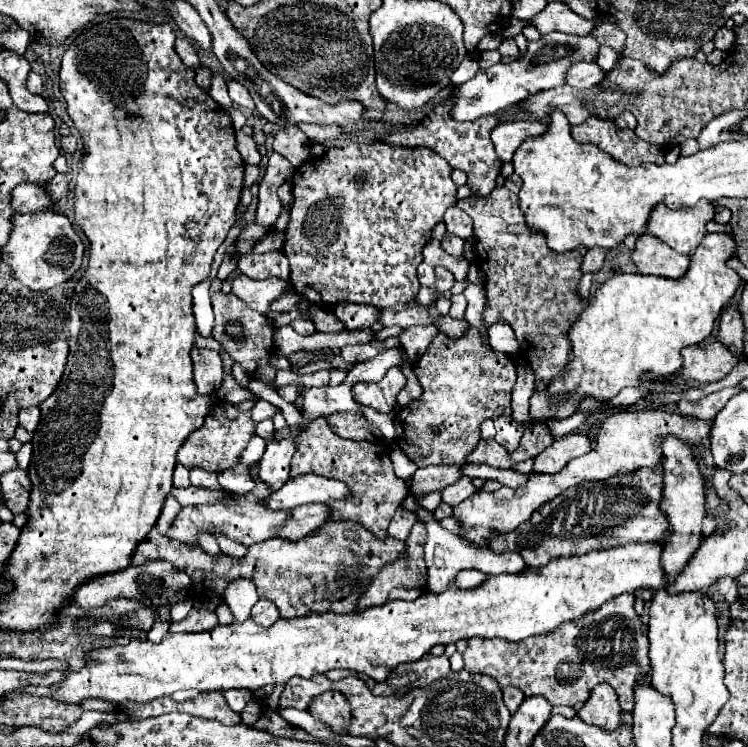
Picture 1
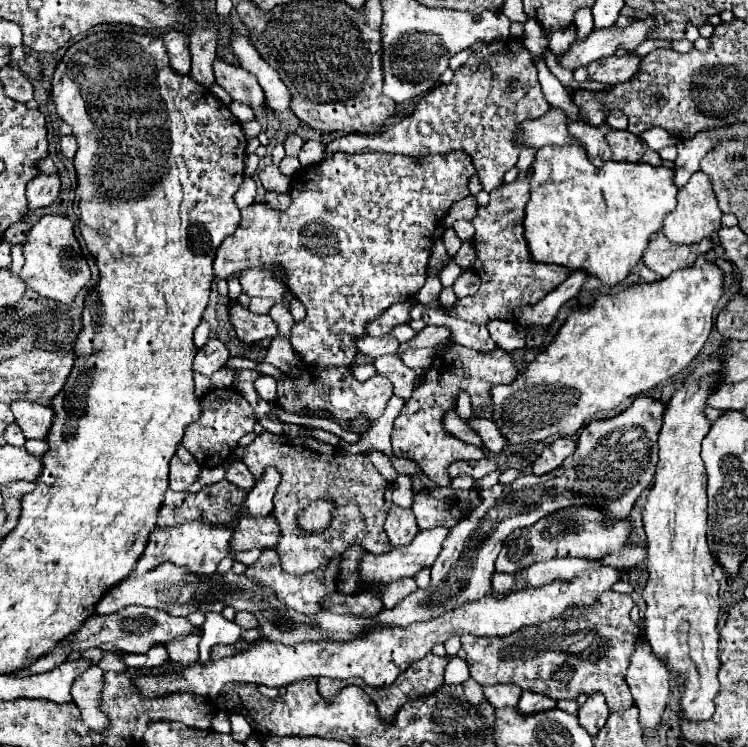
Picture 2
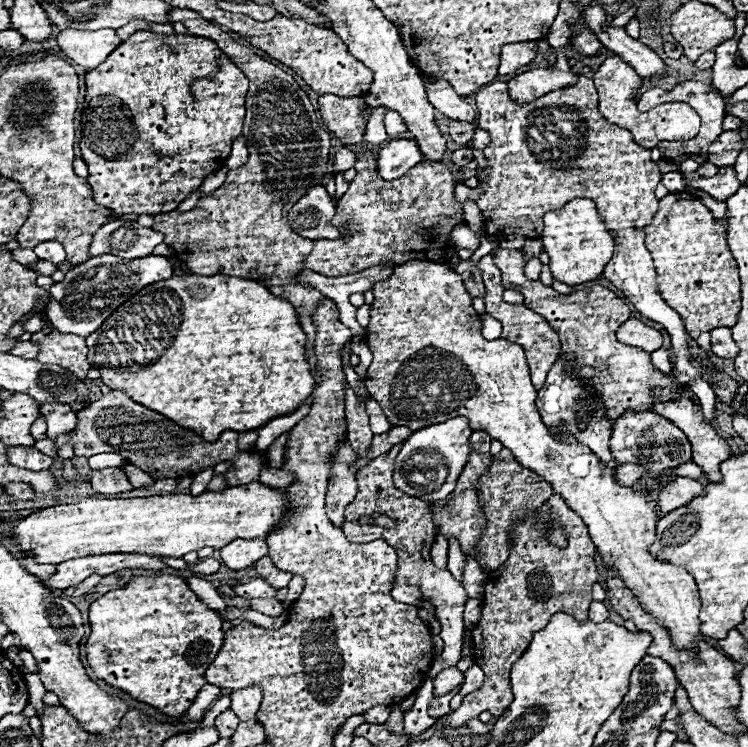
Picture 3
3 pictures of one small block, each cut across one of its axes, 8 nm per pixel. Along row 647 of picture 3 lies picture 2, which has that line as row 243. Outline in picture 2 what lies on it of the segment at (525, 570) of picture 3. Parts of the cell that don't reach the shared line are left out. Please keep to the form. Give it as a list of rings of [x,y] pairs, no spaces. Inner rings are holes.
[[[520,172],[518,178],[512,184],[502,184],[500,188],[490,192],[488,206],[478,206],[478,212],[472,220],[476,234],[474,234],[474,248],[476,248],[476,262],[474,270],[482,280],[480,290],[474,296],[466,296],[458,300],[454,308],[448,308],[446,312],[456,312],[456,316],[468,320],[474,326],[488,326],[492,320],[516,320],[514,310],[522,306],[534,306],[538,304],[548,292],[552,292],[558,284],[562,284],[568,278],[568,270],[558,264],[538,264],[532,260],[532,254],[528,252],[528,244],[524,240],[524,206],[528,202],[528,174]]]

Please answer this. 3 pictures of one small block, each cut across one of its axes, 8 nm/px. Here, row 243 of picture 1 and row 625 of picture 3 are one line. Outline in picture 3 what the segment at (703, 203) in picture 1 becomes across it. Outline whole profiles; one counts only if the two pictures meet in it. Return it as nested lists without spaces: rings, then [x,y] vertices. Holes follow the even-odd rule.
[[[412,260],[412,262],[406,262],[406,264],[396,266],[394,272],[392,272],[392,276],[390,276],[386,282],[374,284],[372,292],[374,292],[374,302],[372,302],[372,310],[370,310],[370,324],[368,324],[368,328],[366,328],[366,344],[368,344],[368,348],[370,348],[370,352],[372,352],[374,358],[372,358],[372,364],[370,364],[370,368],[368,368],[368,376],[366,376],[366,380],[364,380],[364,386],[366,386],[368,394],[370,394],[370,398],[376,400],[376,402],[382,406],[382,410],[384,410],[384,414],[388,416],[390,424],[392,424],[392,426],[408,426],[410,430],[416,432],[416,430],[420,430],[420,428],[426,428],[426,426],[432,426],[432,424],[440,424],[440,422],[450,420],[450,418],[456,418],[456,416],[466,416],[472,430],[486,430],[494,440],[500,440],[500,442],[504,444],[504,448],[508,448],[508,450],[514,454],[514,458],[516,458],[516,462],[518,462],[520,466],[524,466],[524,468],[536,472],[542,480],[546,480],[546,482],[552,486],[552,490],[554,490],[556,494],[560,494],[560,498],[568,504],[568,508],[574,510],[574,512],[584,520],[584,524],[590,528],[590,536],[592,536],[592,540],[594,540],[594,544],[596,544],[596,548],[598,548],[598,554],[602,556],[602,564],[604,564],[608,570],[612,570],[612,572],[636,594],[640,606],[642,606],[650,616],[654,616],[658,622],[662,622],[662,624],[668,628],[668,632],[670,632],[670,636],[672,636],[674,648],[678,648],[678,650],[694,650],[694,652],[696,652],[696,646],[698,646],[700,642],[704,642],[704,636],[700,634],[700,620],[698,620],[698,614],[700,614],[698,586],[696,586],[696,580],[686,572],[686,568],[674,566],[674,564],[666,564],[664,560],[656,560],[656,556],[650,554],[648,548],[656,542],[656,522],[658,522],[658,512],[656,512],[656,508],[652,506],[650,494],[648,494],[646,490],[624,488],[624,486],[620,486],[620,484],[614,480],[614,468],[616,468],[614,460],[606,464],[606,462],[602,462],[590,448],[586,448],[584,444],[580,444],[574,436],[562,436],[562,438],[558,438],[556,434],[552,434],[552,430],[542,422],[542,418],[540,418],[540,414],[538,414],[538,408],[536,408],[536,404],[534,404],[538,392],[536,392],[536,388],[534,388],[532,382],[530,382],[530,370],[528,370],[528,364],[526,364],[526,358],[524,358],[524,348],[522,348],[520,344],[512,344],[512,342],[508,342],[508,340],[486,340],[486,338],[482,338],[482,334],[480,334],[480,330],[482,330],[482,320],[480,320],[480,316],[476,314],[476,310],[472,308],[470,294],[466,292],[464,284],[462,284],[462,278],[460,278],[452,268],[448,268],[446,264]]]

